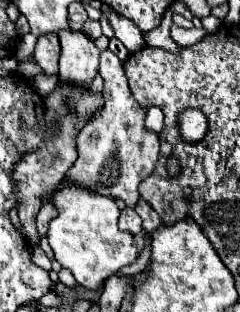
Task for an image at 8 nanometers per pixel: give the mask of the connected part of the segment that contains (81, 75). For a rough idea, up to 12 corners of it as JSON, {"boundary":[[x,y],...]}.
{"boundary":[[60,32],[62,82],[90,86],[100,50],[82,32]]}

